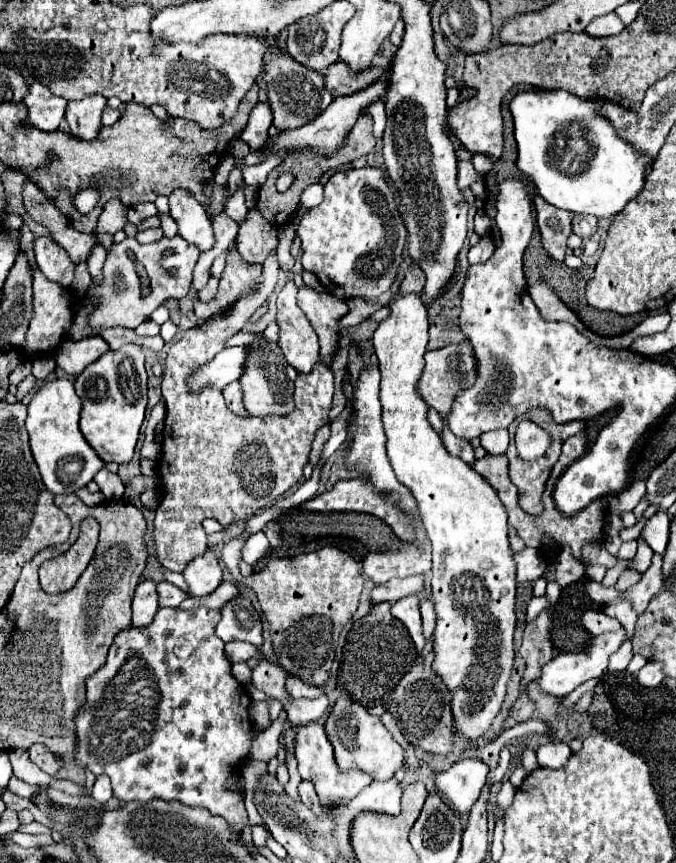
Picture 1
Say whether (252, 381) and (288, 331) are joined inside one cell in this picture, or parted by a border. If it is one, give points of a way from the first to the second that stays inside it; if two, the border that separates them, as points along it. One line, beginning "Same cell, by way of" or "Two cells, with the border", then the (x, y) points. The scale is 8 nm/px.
Two cells, with the border (278, 344), (283, 351), (285, 360), (295, 368), (298, 374)

